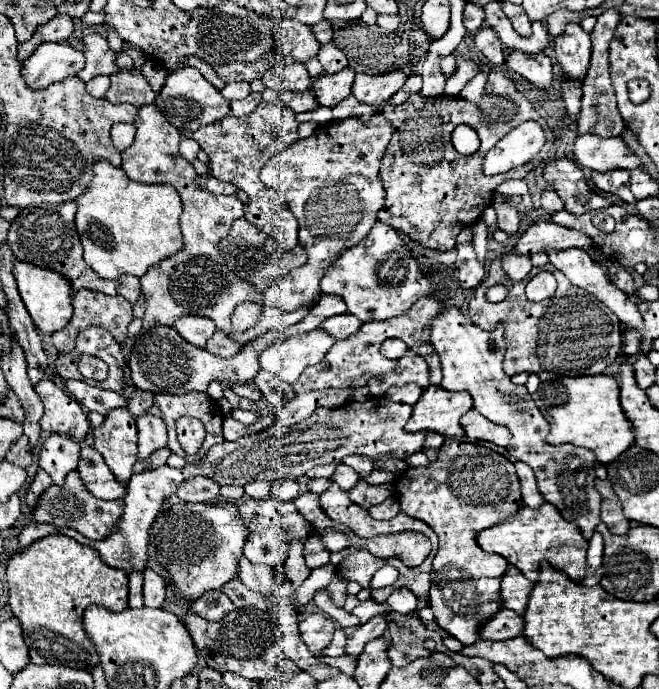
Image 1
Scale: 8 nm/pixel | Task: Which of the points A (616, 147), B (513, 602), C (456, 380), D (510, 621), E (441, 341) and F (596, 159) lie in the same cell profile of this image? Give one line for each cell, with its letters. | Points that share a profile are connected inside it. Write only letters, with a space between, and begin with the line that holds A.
A F
B
C E
D

